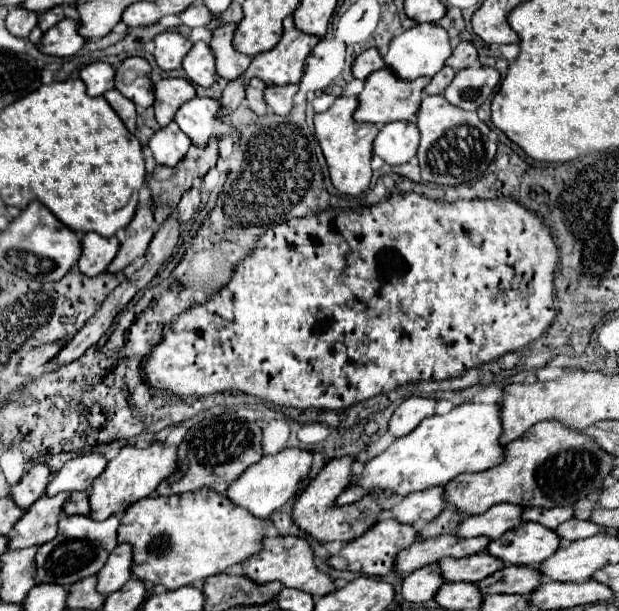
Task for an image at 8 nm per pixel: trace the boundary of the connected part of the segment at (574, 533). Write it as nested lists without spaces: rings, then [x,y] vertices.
[[[570,518],[570,520],[566,520],[564,524],[560,524],[554,532],[560,536],[560,540],[574,542],[574,540],[580,540],[580,538],[594,536],[594,534],[598,534],[600,530],[602,530],[602,528],[600,528],[600,526],[594,526],[590,520]]]

